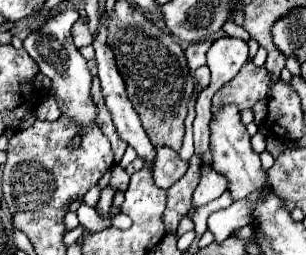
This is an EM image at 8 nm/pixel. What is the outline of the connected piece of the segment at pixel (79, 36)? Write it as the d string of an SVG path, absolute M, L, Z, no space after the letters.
M80 20L74 24L72 34L74 34L74 44L76 44L76 48L82 48L82 46L92 44L92 34L90 34L90 30L86 28L86 24L82 24Z

